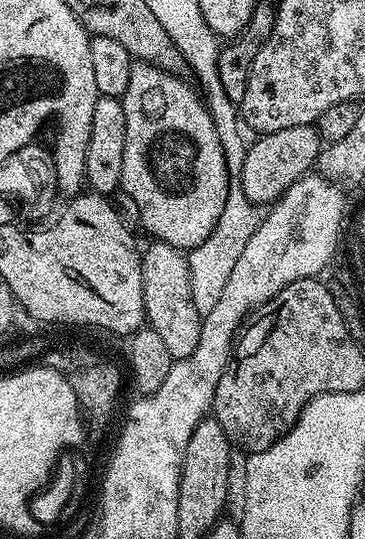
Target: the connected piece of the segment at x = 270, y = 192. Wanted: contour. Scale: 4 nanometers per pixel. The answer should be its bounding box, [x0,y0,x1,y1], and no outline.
[238,123,321,205]

